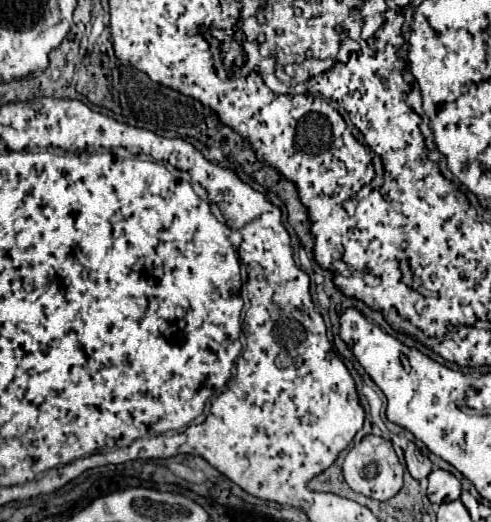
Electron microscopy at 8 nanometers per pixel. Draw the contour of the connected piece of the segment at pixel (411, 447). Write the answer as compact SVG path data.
M410 442L404 450L404 458L406 458L406 466L408 466L408 472L416 478L416 480L422 480L426 478L430 472L432 472L432 462L428 460L428 456L424 456L414 442Z

